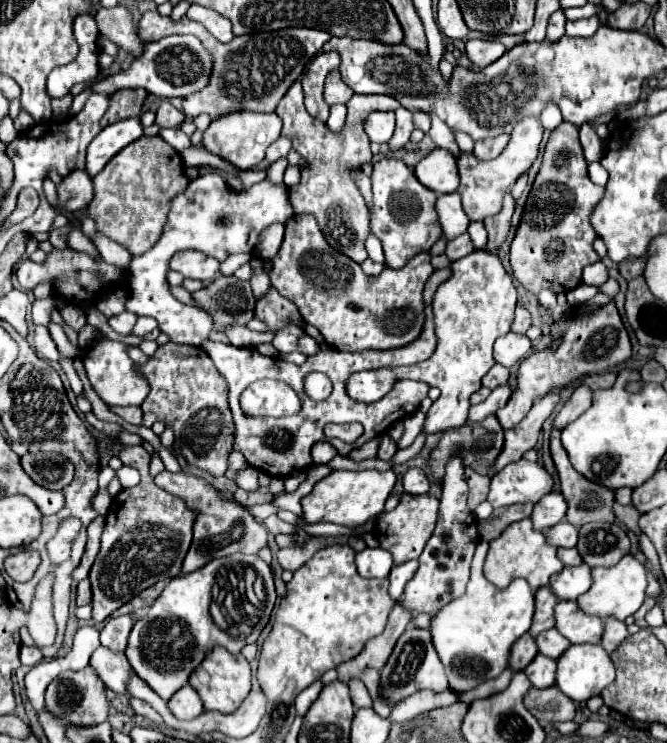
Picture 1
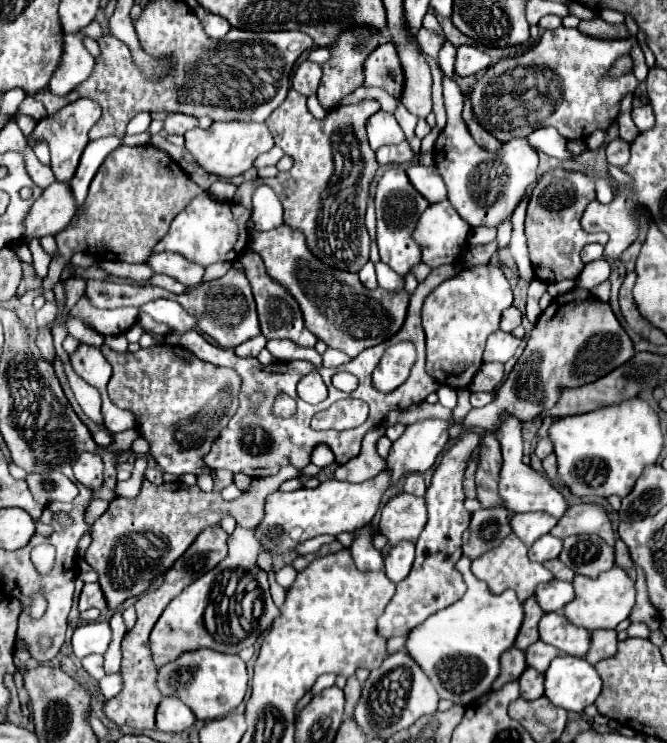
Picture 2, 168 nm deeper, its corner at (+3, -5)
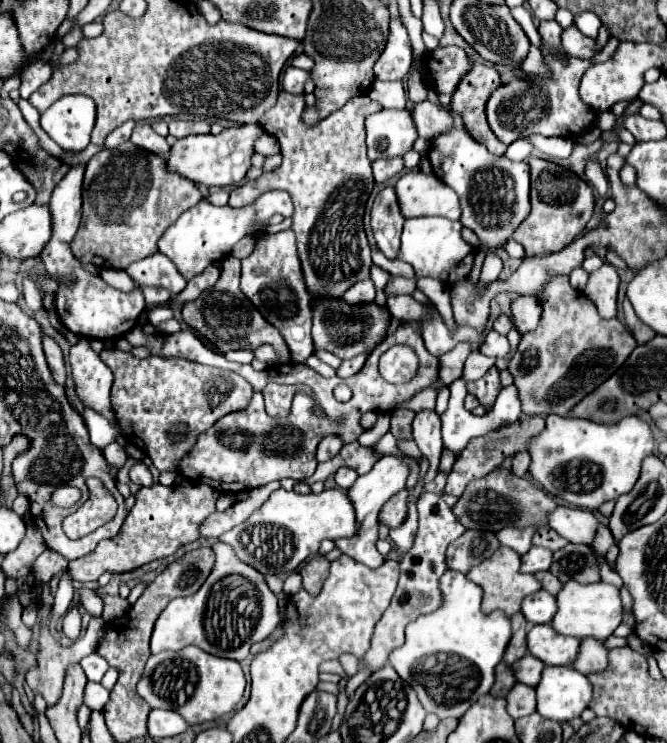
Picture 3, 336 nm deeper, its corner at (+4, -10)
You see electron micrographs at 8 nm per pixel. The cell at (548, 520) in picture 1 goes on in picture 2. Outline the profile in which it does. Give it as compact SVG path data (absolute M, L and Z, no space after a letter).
M526 512L526 514L514 514L512 516L512 532L526 542L526 546L532 546L534 540L548 534L558 520L546 512Z

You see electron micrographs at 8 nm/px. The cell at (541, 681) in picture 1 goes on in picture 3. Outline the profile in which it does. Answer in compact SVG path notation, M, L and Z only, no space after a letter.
M515 683L513 689L507 693L505 701L507 701L507 713L513 719L535 713L535 689L533 687L525 687L523 683Z

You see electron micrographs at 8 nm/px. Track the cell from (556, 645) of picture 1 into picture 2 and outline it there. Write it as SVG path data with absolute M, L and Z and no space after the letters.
M538 640L538 642L534 642L534 644L526 650L526 662L528 662L528 666L536 668L538 672L544 672L558 654L560 654L558 648L550 646L550 644L542 642L542 640Z

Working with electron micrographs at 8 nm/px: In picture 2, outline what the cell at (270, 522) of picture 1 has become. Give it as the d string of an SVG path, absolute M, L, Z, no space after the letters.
M284 466L274 476L254 478L250 488L232 502L222 500L221 490L233 483L233 473L225 469L213 470L212 478L214 492L202 492L198 486L186 486L180 480L154 486L144 478L142 490L136 498L114 498L106 514L94 522L86 562L98 572L98 584L106 596L108 610L116 612L124 600L144 594L158 574L166 574L196 540L196 536L204 528L220 524L222 516L230 514L240 526L258 528L264 518L264 498L276 492L282 482L302 478L302 470L296 466Z

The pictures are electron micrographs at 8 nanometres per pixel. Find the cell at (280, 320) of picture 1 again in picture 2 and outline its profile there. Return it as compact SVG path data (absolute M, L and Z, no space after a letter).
M244 250L238 260L244 264L246 278L250 280L250 286L254 292L262 334L270 340L272 338L288 338L288 340L296 342L298 346L310 346L312 348L318 338L310 330L306 330L304 320L302 320L302 312L298 310L298 304L294 302L294 298L290 298L290 294L286 294L286 290L282 290L282 286L274 286L274 282L270 282L266 268L262 266L262 258L258 258L258 254L252 250Z

